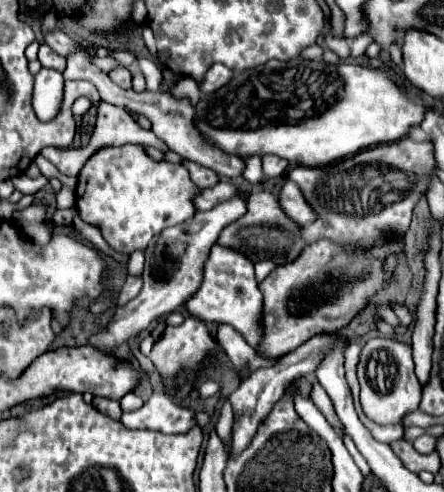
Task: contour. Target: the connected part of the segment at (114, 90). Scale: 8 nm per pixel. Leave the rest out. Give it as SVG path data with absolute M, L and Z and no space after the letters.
M78 53L74 57L68 59L68 65L66 65L66 71L64 71L64 77L74 81L74 79L88 79L96 85L96 89L100 91L100 97L102 101L110 101L114 105L122 105L124 109L136 113L136 115L144 115L146 119L150 119L152 123L152 131L156 135L160 135L160 139L168 145L170 151L178 153L182 159L190 159L190 161L196 161L200 165L206 165L210 169L214 169L220 177L238 177L242 173L242 159L240 157L230 157L230 153L222 153L222 149L218 145L214 145L212 141L204 139L202 133L196 129L194 125L194 117L196 117L196 111L194 107L188 103L188 99L174 99L172 95L168 93L162 93L162 91L142 91L142 93L136 93L136 91L126 91L126 89L120 89L116 83L110 81L110 77L102 71L96 69L96 65L90 61L90 57L86 57L88 53Z

